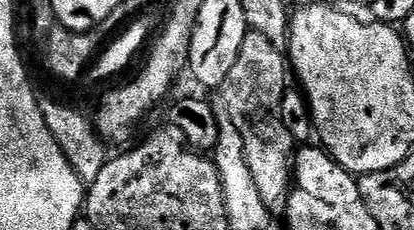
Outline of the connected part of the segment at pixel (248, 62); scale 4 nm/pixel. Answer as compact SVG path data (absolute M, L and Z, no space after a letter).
M248 30L241 53L237 57L237 65L233 65L233 69L229 71L229 77L225 79L221 88L222 110L233 121L233 125L237 125L237 133L241 133L245 161L249 161L249 173L253 173L257 193L261 193L261 201L265 201L265 205L269 209L282 208L286 204L287 196L293 186L293 156L297 150L297 144L281 121L281 101L283 95L289 90L287 75L289 79L288 56L280 47L273 45L273 41L269 41L269 37Z

